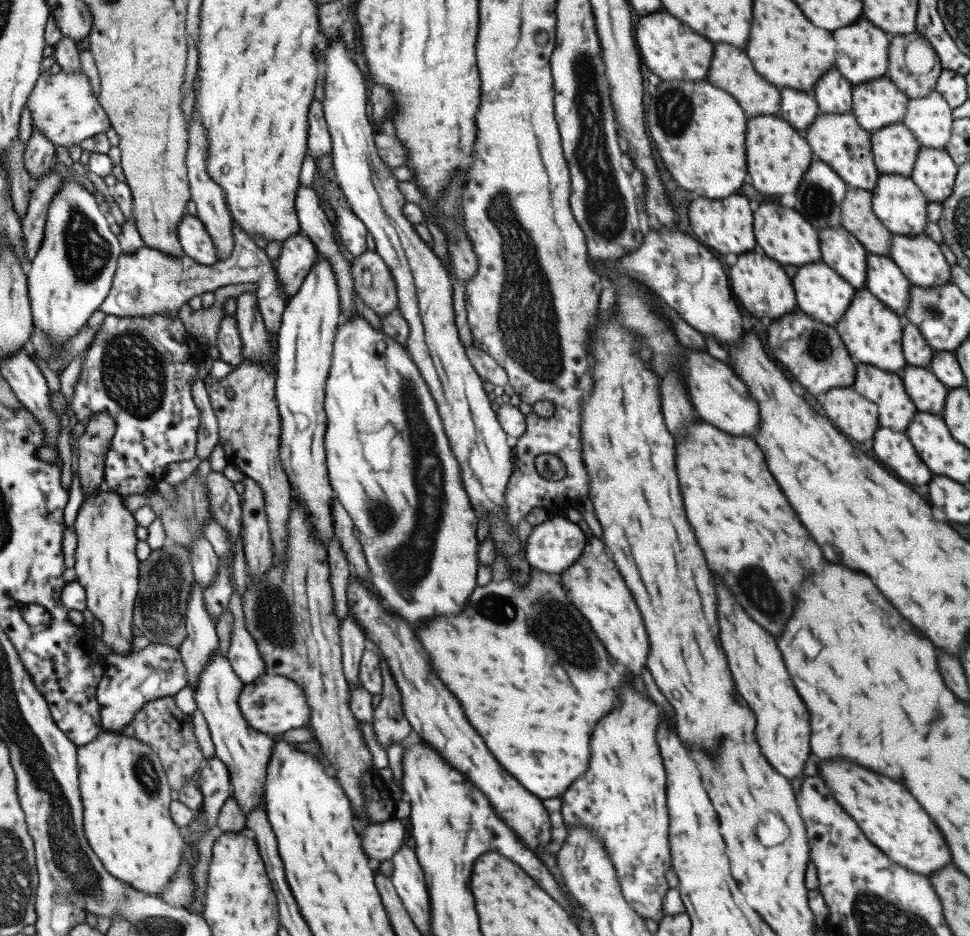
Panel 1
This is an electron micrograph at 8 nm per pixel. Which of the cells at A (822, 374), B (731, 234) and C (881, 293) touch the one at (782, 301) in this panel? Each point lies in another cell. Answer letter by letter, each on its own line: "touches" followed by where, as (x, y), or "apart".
A: touches (782, 315)
B: touches (744, 251)
C: apart

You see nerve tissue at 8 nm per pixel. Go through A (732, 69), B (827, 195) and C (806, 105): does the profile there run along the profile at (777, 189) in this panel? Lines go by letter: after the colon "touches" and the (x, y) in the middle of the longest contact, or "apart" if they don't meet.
A: touches (761, 115)
B: touches (803, 174)
C: touches (789, 123)

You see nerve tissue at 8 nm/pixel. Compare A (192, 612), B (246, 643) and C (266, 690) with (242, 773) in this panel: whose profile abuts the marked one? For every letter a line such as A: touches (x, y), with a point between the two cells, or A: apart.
A: touches (203, 667)
B: touches (233, 671)
C: touches (245, 719)

